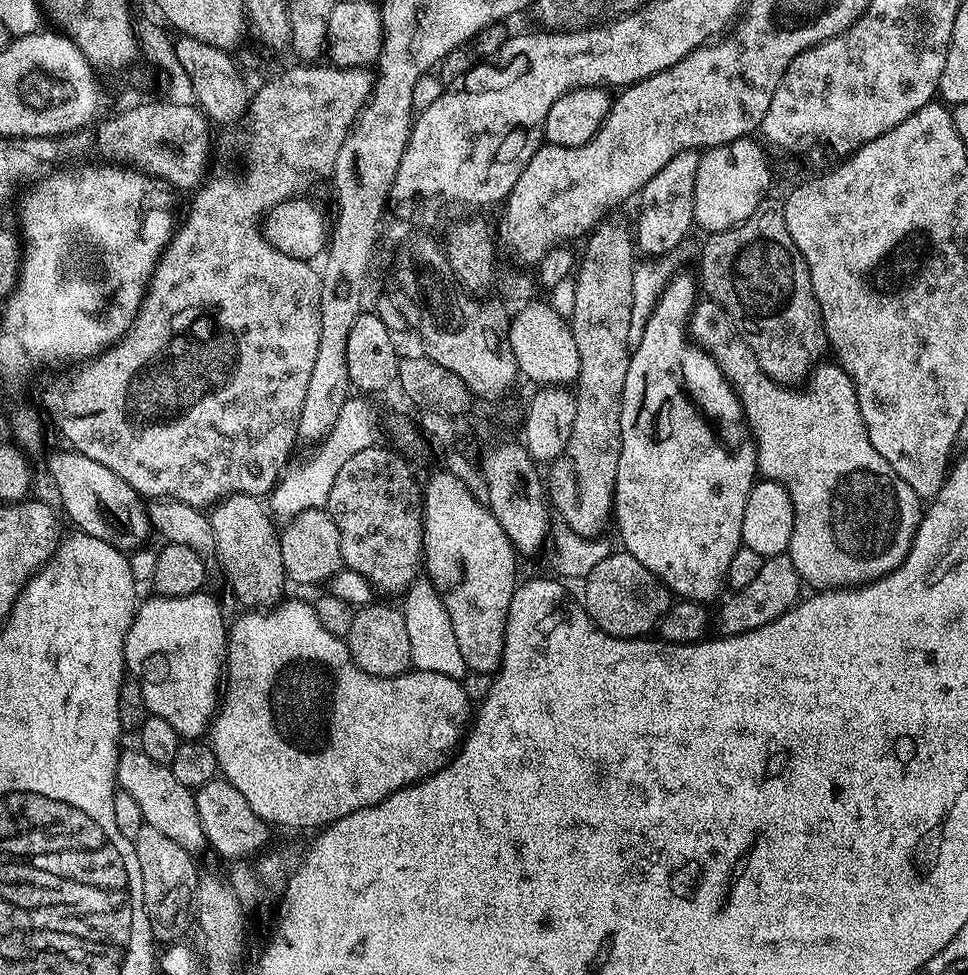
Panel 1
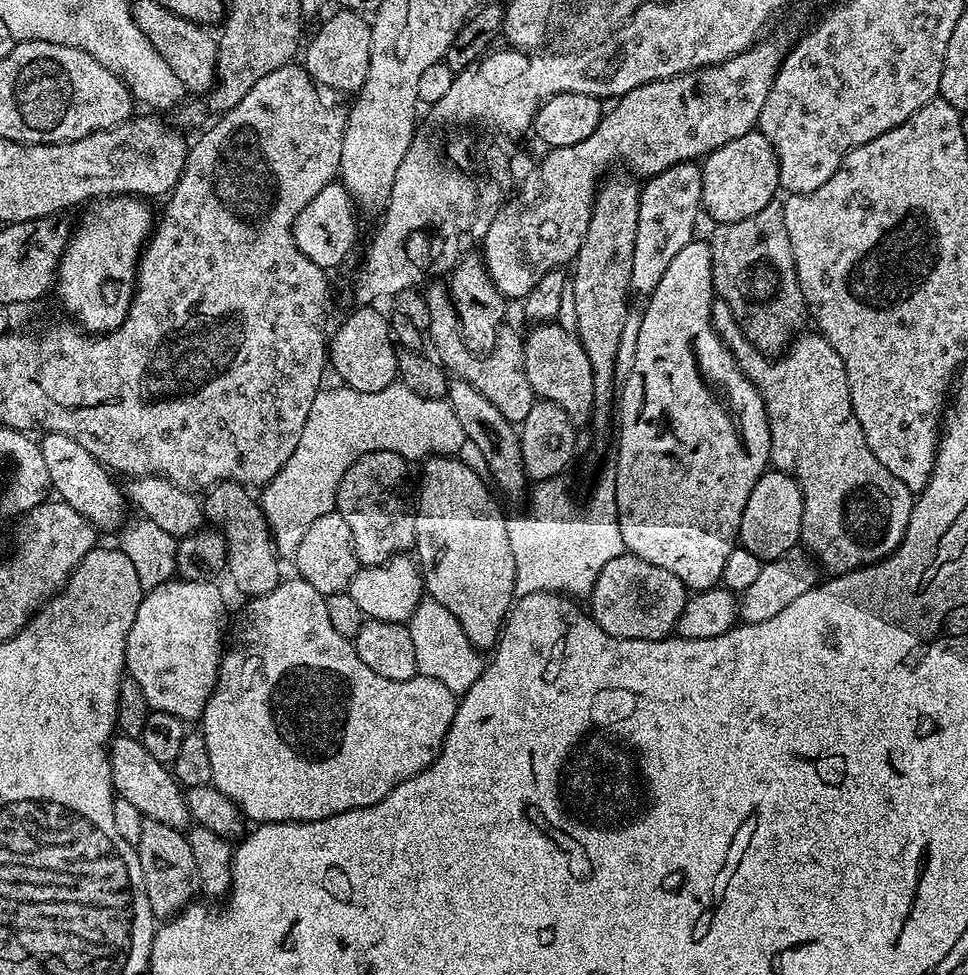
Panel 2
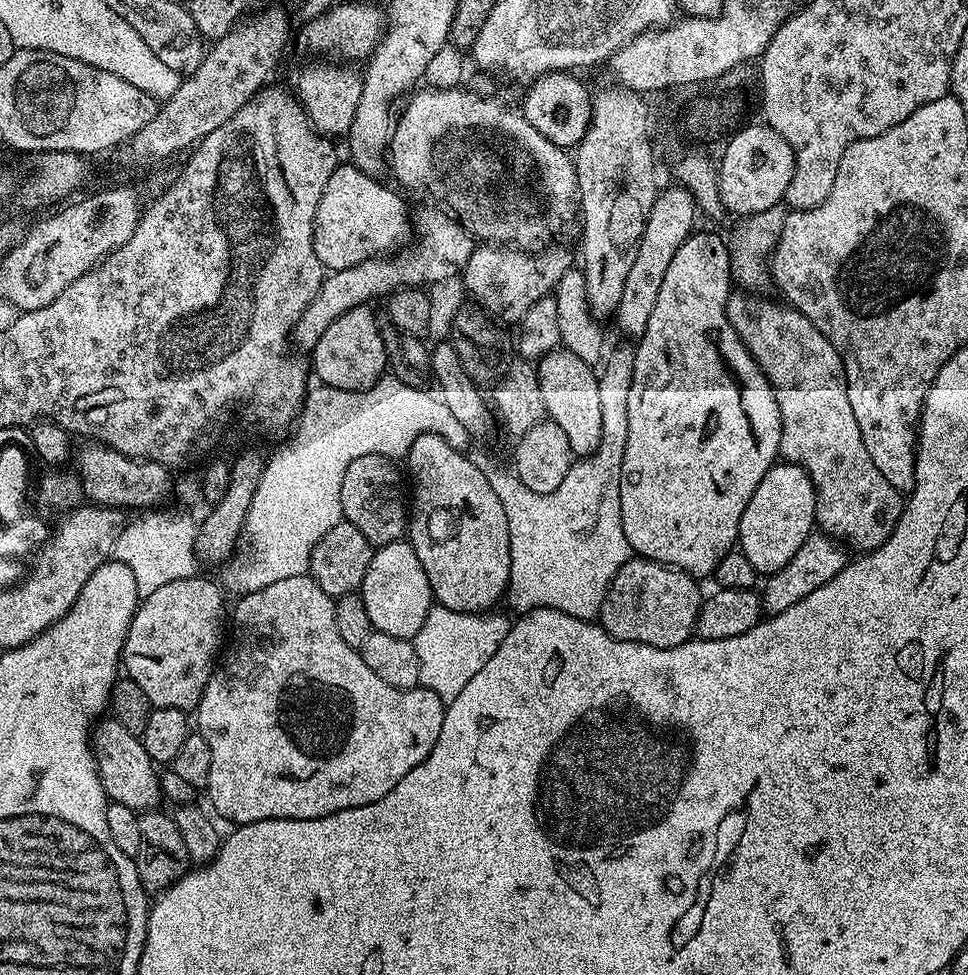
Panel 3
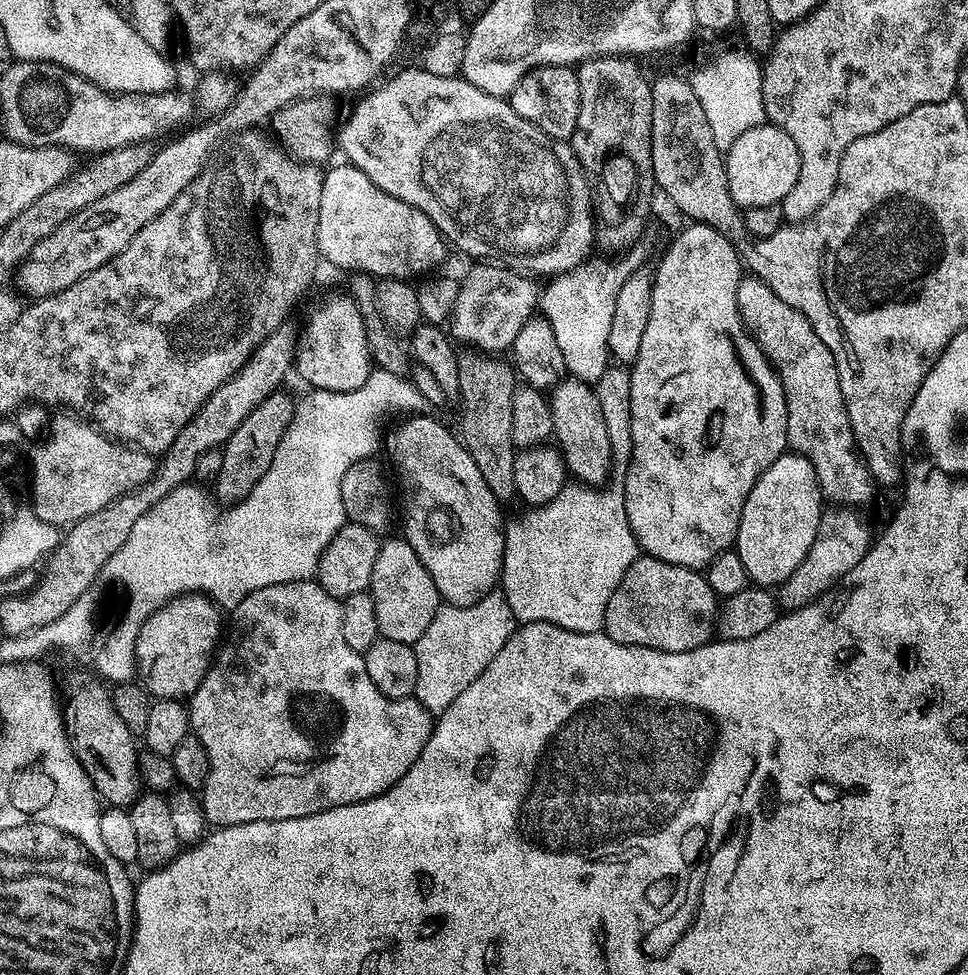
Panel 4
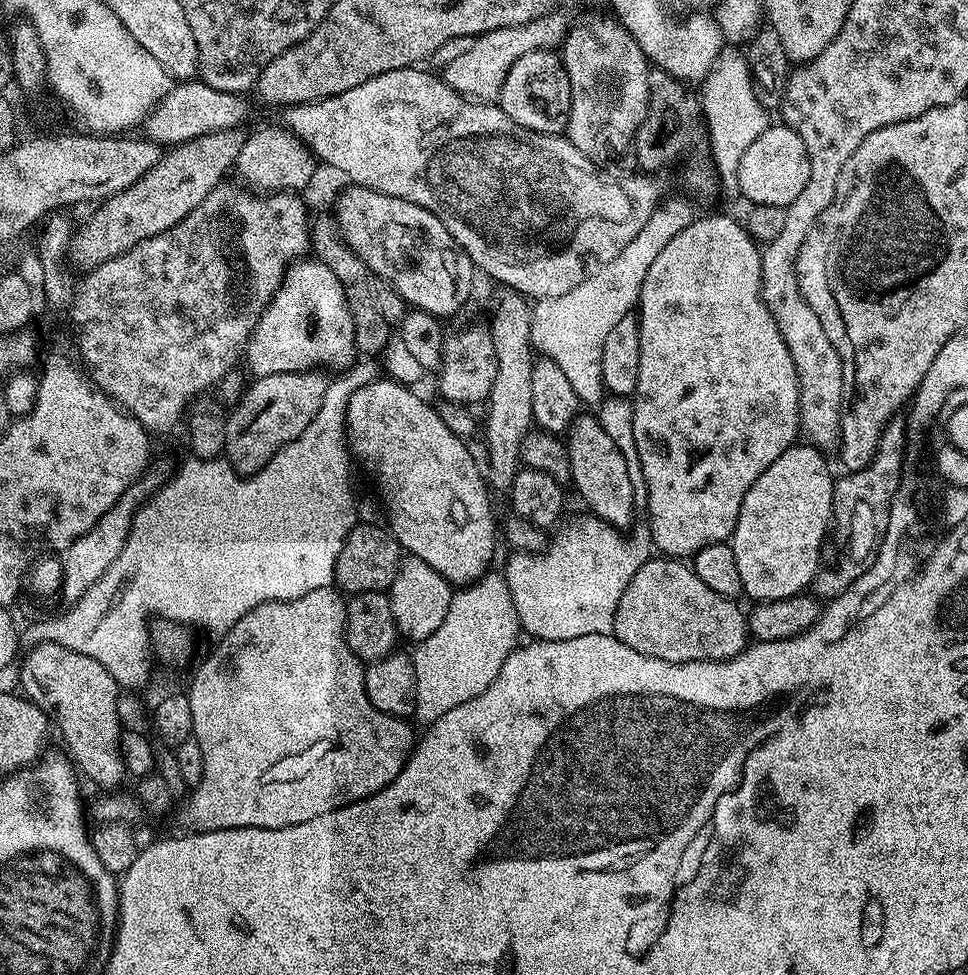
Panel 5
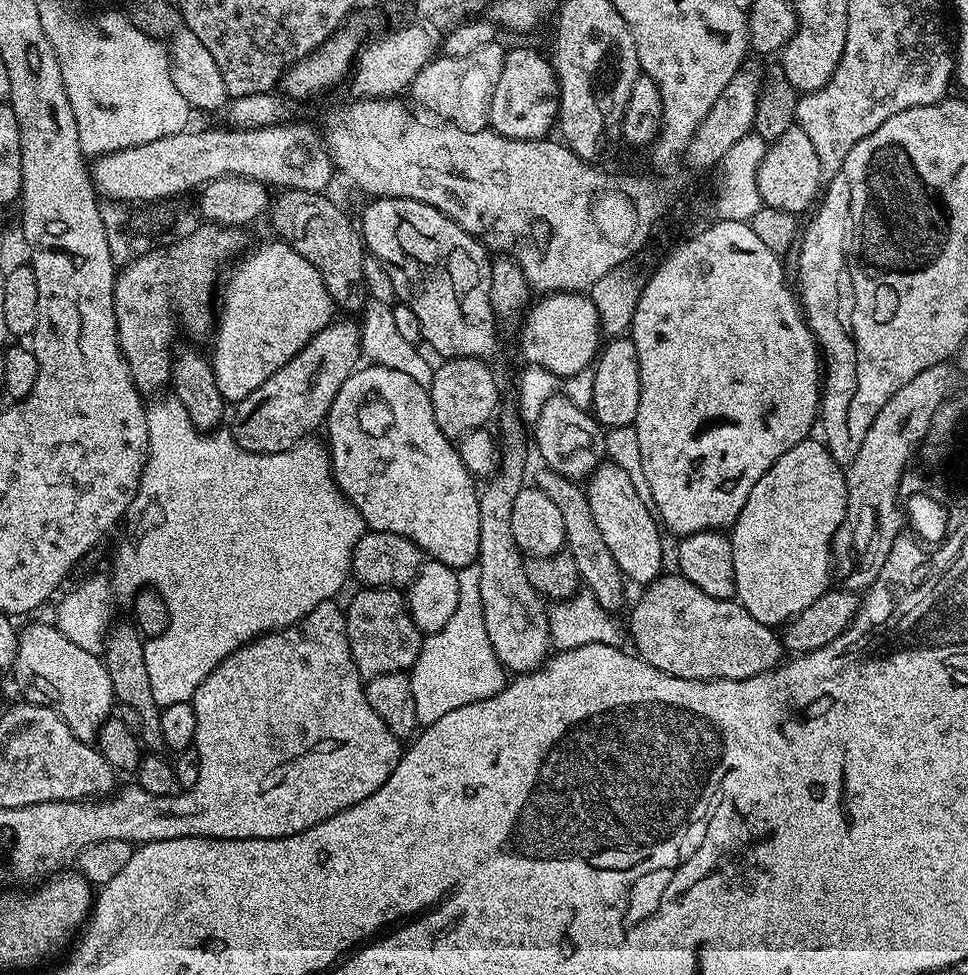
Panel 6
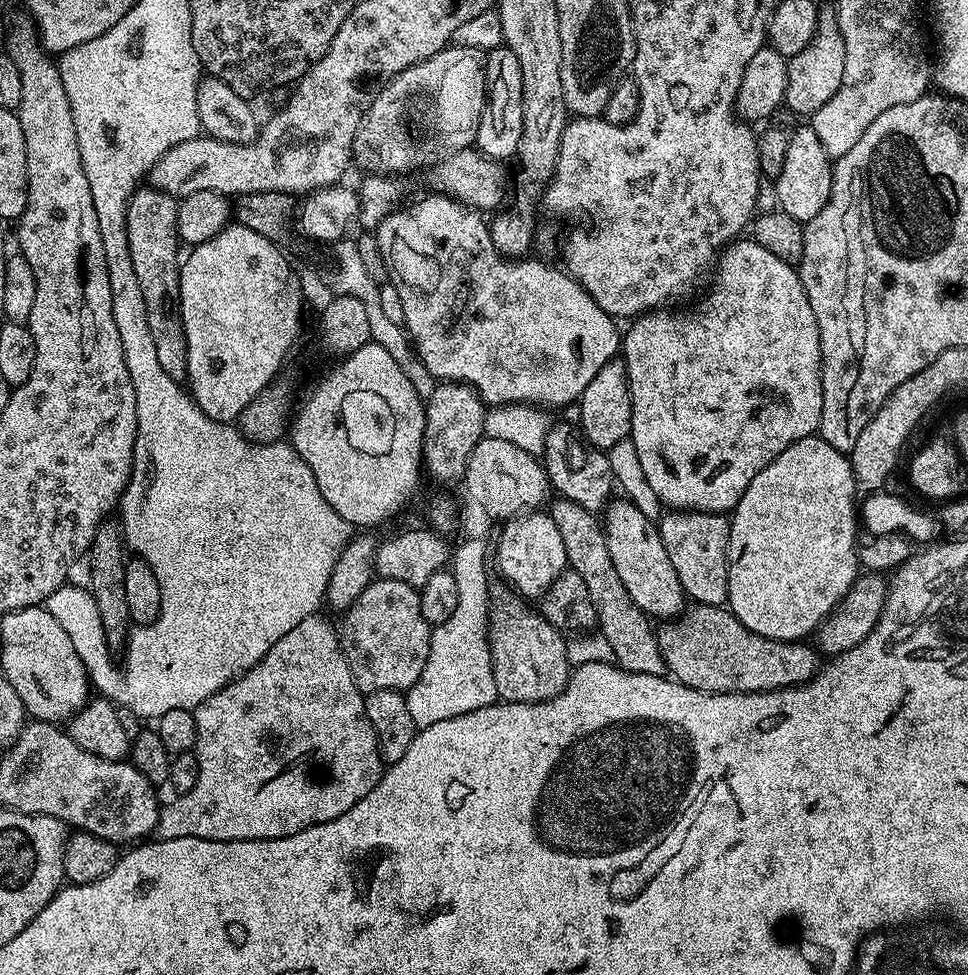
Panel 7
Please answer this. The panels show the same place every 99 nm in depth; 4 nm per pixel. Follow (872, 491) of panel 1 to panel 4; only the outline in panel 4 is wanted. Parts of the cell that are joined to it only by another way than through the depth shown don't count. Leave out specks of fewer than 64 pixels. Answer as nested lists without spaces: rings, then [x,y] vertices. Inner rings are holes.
[[[748,274],[741,279],[736,301],[748,331],[759,341],[784,386],[788,448],[812,463],[820,491],[829,501],[858,506],[862,500],[870,499],[874,481],[856,451],[856,439],[842,398],[838,366],[826,342],[818,338],[814,326],[810,326],[802,313],[794,310],[794,306],[786,306],[786,302],[757,276]]]

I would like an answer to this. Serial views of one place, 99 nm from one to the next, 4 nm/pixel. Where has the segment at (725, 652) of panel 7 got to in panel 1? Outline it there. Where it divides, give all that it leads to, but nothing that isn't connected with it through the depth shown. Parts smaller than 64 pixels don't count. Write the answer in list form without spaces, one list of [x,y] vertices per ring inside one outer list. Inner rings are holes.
[[[612,550],[598,566],[594,566],[583,577],[584,596],[582,603],[589,618],[606,634],[617,636],[623,640],[644,638],[648,632],[657,627],[660,619],[670,606],[668,588],[638,558],[629,552]],[[669,599],[669,600],[668,600]]]

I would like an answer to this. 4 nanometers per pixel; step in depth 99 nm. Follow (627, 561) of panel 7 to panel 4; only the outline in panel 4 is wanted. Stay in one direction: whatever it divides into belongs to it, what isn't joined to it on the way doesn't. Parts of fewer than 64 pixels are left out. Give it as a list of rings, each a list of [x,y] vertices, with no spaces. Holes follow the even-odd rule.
[[[575,378],[565,379],[556,385],[550,396],[553,414],[554,440],[560,443],[558,451],[564,458],[564,467],[577,476],[584,486],[604,486],[609,483],[614,457],[610,446],[610,433],[602,418],[602,406],[598,406],[596,389],[593,385]]]

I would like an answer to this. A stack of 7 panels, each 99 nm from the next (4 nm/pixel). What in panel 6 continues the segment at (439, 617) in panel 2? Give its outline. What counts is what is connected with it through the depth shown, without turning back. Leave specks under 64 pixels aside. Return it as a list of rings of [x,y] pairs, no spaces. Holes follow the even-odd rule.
[[[479,563],[468,564],[465,568],[459,569],[457,578],[459,597],[454,614],[442,629],[423,637],[418,658],[410,669],[414,707],[418,709],[420,726],[438,722],[438,718],[450,714],[450,710],[458,710],[458,706],[470,706],[474,702],[494,698],[494,694],[502,691],[506,683],[506,670],[498,662],[494,646],[490,646],[490,634],[486,634],[486,618],[482,618],[482,590],[478,590],[478,582],[482,582]]]

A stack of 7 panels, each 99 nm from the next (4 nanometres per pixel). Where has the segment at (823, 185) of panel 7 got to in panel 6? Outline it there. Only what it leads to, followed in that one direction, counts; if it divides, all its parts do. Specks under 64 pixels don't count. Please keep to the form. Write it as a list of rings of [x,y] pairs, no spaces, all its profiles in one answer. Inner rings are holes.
[[[799,126],[790,127],[765,147],[764,157],[758,165],[756,185],[763,207],[797,214],[802,214],[811,204],[812,198],[821,193],[822,177],[818,166],[818,154],[814,151],[814,142],[806,138]]]

